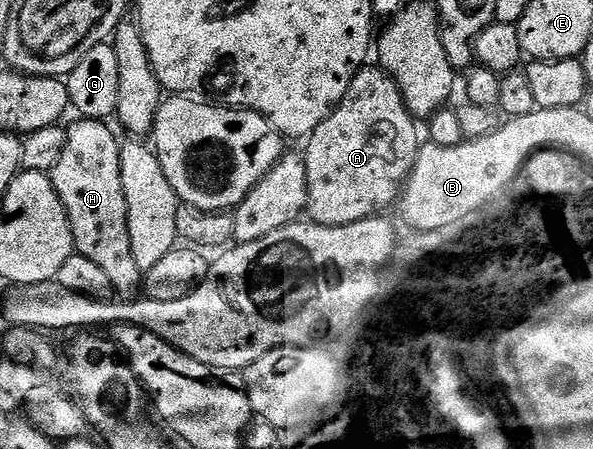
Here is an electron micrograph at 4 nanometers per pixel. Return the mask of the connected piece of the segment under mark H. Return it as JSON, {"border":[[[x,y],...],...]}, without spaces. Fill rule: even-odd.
{"border":[[[79,118],[78,123],[69,124],[66,133],[66,144],[64,149],[60,153],[60,161],[56,161],[54,170],[49,172],[52,185],[56,189],[56,193],[60,197],[60,201],[64,205],[64,213],[68,213],[68,225],[72,229],[72,237],[74,238],[74,250],[79,255],[88,257],[88,261],[94,262],[96,265],[100,265],[100,270],[108,277],[108,281],[112,281],[112,289],[114,295],[122,301],[133,301],[139,298],[140,292],[144,287],[144,272],[138,268],[135,259],[132,257],[132,249],[130,248],[130,238],[128,237],[128,205],[126,204],[126,198],[124,197],[124,185],[122,184],[122,166],[120,165],[120,153],[122,152],[122,143],[120,139],[114,136],[114,131],[105,122],[96,119],[84,119]]]}

